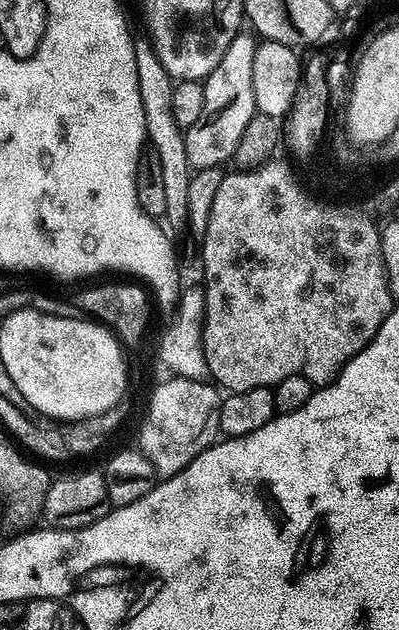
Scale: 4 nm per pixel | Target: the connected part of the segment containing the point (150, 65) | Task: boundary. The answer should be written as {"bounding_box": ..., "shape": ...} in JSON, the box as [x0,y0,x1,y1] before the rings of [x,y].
{"bounding_box":[133,41,193,224],"shape":[[[137,41],[133,44],[135,53],[135,69],[139,77],[139,97],[143,101],[143,117],[145,118],[145,134],[148,146],[159,153],[159,161],[163,161],[163,189],[167,196],[167,209],[164,213],[166,220],[184,224],[189,218],[187,209],[187,185],[191,185],[193,176],[187,161],[185,148],[185,132],[182,127],[175,125],[175,117],[171,117],[171,93],[175,80],[163,69],[157,54],[148,42]]]}

